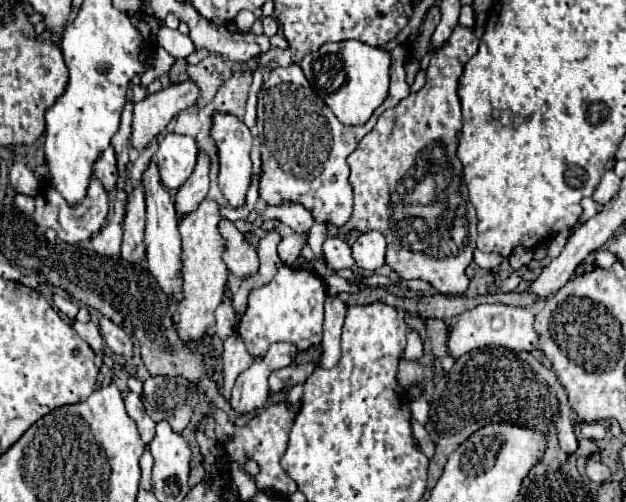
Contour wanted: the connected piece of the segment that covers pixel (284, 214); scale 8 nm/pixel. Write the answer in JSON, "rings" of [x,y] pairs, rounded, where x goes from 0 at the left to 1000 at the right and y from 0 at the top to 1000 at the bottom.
{"rings":[[[454,404],[447,412],[425,412],[422,428],[415,436],[406,440],[409,456],[425,440],[425,436],[447,436],[450,444],[457,444],[460,452],[466,452],[473,464],[492,464],[495,452],[505,444],[505,436],[498,432],[498,424],[492,424],[492,416],[486,416],[476,404]]]}

